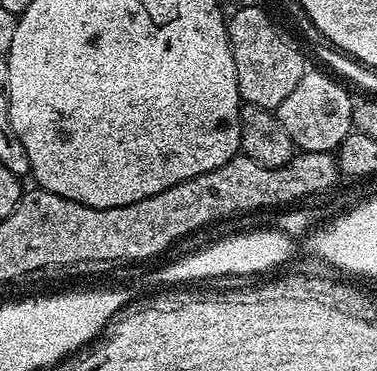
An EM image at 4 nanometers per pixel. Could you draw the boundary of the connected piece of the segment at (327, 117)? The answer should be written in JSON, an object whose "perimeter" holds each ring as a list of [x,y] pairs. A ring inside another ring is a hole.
{"perimeter":[[[308,70],[301,81],[297,81],[293,93],[289,93],[289,97],[285,97],[277,109],[280,124],[299,151],[334,152],[353,131],[351,117],[354,106],[351,95],[338,78],[327,75]]]}

